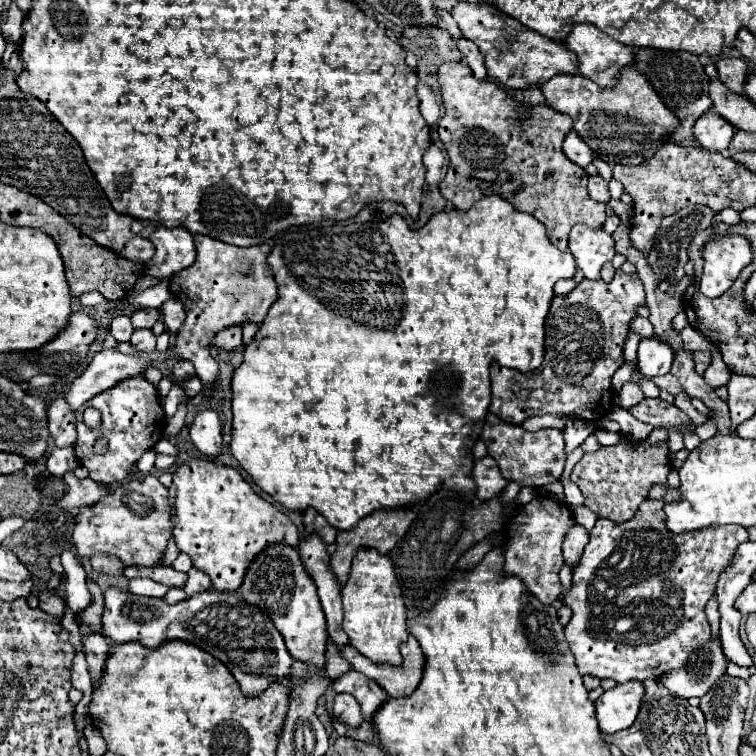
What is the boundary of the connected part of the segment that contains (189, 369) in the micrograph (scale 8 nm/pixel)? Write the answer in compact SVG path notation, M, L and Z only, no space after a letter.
M184 360L174 364L172 374L174 374L174 382L182 382L182 380L186 380L186 378L190 378L190 376L196 376L196 374L194 374L194 366L192 366L190 362L184 362Z

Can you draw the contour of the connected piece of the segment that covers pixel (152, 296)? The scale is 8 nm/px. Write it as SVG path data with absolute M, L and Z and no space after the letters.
M162 280L158 286L154 288L148 288L144 292L132 292L128 296L128 304L134 306L134 310L140 310L140 308L160 308L164 304L164 300L170 298L170 292L168 292L168 282Z

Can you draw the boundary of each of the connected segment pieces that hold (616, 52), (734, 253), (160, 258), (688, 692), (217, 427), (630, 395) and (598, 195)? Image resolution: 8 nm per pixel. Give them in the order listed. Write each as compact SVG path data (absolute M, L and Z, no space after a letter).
M574 24L570 36L566 38L566 46L572 52L576 52L580 58L580 64L578 64L580 74L604 88L612 88L612 84L616 84L616 76L620 76L620 68L634 64L634 48L612 40L606 32L602 32L592 24Z
M724 236L704 248L704 274L700 292L706 298L722 296L752 260L750 242L740 236Z
M158 226L150 236L150 242L156 252L150 264L146 264L146 274L154 278L170 278L194 264L194 240L190 232L184 232L184 228Z
M712 636L704 648L692 652L692 660L688 660L684 670L672 670L660 680L672 694L680 698L702 698L706 692L710 692L712 684L716 684L716 680L726 674L726 664L728 662L722 654L720 642Z
M200 410L190 428L190 438L200 454L218 458L222 452L222 424L212 410Z
M626 382L626 384L622 386L622 390L618 392L618 404L620 404L620 408L624 408L624 410L630 410L632 406L640 404L640 400L644 400L644 394L642 394L642 390L640 390L638 384Z
M600 174L590 176L590 178L588 178L588 194L590 194L594 200L598 200L598 202L608 204L608 200L610 200L608 182L606 182L606 180L604 180Z

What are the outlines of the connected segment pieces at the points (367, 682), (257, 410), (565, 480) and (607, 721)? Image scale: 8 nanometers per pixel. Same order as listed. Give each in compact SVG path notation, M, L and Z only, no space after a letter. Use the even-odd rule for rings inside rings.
M348 670L342 678L334 680L334 690L336 692L348 692L352 694L358 704L364 710L364 720L368 724L372 724L376 708L380 708L380 704L384 704L384 700L388 700L390 696L380 688L380 684L376 684L374 680L366 678L364 674L356 672L356 670Z
M494 194L478 200L468 212L454 208L450 212L434 214L420 230L410 230L406 220L398 214L386 222L370 222L364 232L350 232L344 224L334 222L300 226L294 230L290 228L276 238L268 264L274 270L280 298L272 304L252 344L244 348L244 362L232 378L234 420L230 450L240 466L252 476L254 484L258 484L286 510L302 514L308 506L316 508L316 512L322 514L336 530L350 530L358 520L380 508L412 508L442 488L454 490L466 502L472 502L476 492L476 482L472 480L472 448L480 440L480 428L484 426L484 418L488 414L490 366L492 362L498 362L518 372L534 372L542 364L545 320L554 298L554 284L576 274L574 256L552 246L544 224L540 224L534 216L514 210L512 204ZM450 412L466 418L466 426L462 430L454 432L448 426Z
M566 468L564 470L564 474L562 474L562 484L564 484L564 494L566 494L566 502L570 504L570 506L578 506L578 504L582 504L584 502L584 496L582 496L582 492L580 492L580 488L570 480L570 472L572 472L572 468Z
M638 680L616 684L612 690L606 690L596 700L598 724L604 734L614 734L634 724L644 696L644 686Z

